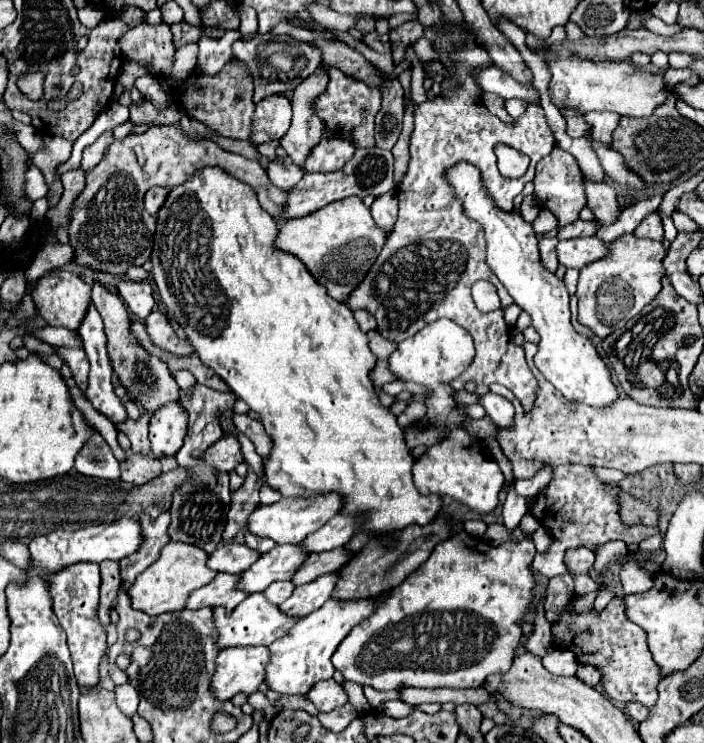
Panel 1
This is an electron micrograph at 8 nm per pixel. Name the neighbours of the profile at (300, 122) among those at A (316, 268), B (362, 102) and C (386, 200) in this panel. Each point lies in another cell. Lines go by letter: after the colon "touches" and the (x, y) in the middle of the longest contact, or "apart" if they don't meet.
A: apart
B: touches (318, 96)
C: apart

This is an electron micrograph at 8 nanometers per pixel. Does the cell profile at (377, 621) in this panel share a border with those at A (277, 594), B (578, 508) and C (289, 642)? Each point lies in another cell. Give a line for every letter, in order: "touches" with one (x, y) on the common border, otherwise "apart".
A: apart
B: touches (532, 562)
C: touches (350, 630)

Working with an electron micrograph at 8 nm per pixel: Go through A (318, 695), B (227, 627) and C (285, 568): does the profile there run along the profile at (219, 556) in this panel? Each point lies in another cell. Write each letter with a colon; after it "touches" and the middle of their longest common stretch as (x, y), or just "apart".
A: apart
B: apart
C: touches (249, 565)

